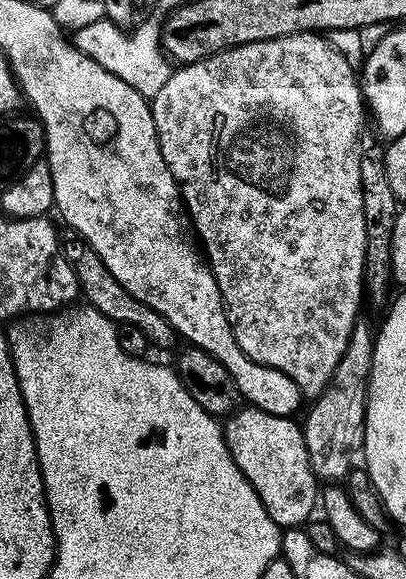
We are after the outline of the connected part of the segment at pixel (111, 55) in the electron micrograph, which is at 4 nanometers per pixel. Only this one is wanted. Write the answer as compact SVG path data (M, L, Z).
M102 19L90 23L87 27L74 30L73 44L85 55L89 55L97 63L101 63L101 67L105 67L113 75L125 79L125 83L129 83L129 87L133 87L142 97L148 99L155 97L161 88L165 87L165 83L171 78L173 72L172 62L165 56L160 38L135 33L132 37L119 37L116 41L111 41L114 33L117 33L116 26L112 25L110 21Z

